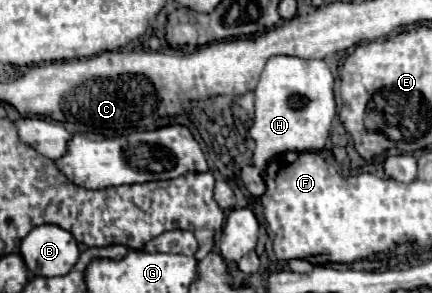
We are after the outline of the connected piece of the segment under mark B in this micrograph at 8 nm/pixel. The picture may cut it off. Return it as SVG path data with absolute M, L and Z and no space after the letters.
M50 223L34 227L20 243L20 255L24 257L32 275L56 277L66 275L78 261L80 249L76 239Z

